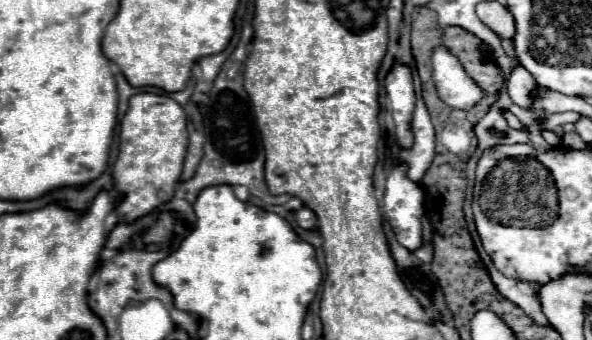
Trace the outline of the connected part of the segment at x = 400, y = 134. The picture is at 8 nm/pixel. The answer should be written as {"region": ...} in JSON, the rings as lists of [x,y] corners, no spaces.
{"region":[[[397,63],[385,79],[385,89],[391,99],[391,109],[395,119],[395,141],[397,145],[409,145],[409,141],[413,141],[413,137],[409,137],[409,117],[413,113],[413,101],[415,101],[411,69]]]}

